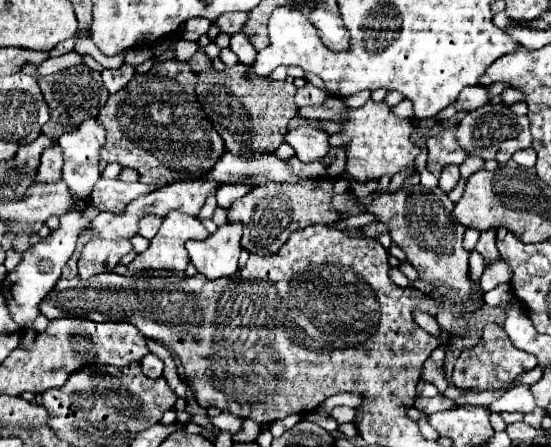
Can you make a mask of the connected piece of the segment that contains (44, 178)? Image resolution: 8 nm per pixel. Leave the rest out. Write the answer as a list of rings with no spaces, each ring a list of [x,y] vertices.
[[[58,144],[54,148],[48,148],[42,158],[40,158],[40,168],[38,168],[38,176],[36,182],[38,184],[54,184],[56,180],[60,180],[62,172],[62,152],[58,148]]]

